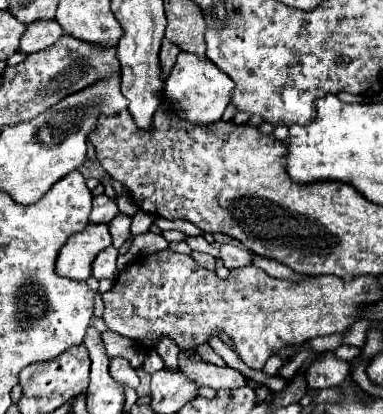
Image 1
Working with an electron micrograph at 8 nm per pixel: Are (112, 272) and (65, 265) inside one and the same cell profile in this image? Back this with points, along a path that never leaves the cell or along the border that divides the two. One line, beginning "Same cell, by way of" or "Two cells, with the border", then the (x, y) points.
Two cells, with the border (92, 275), (92, 266), (96, 256), (104, 248), (112, 245)

